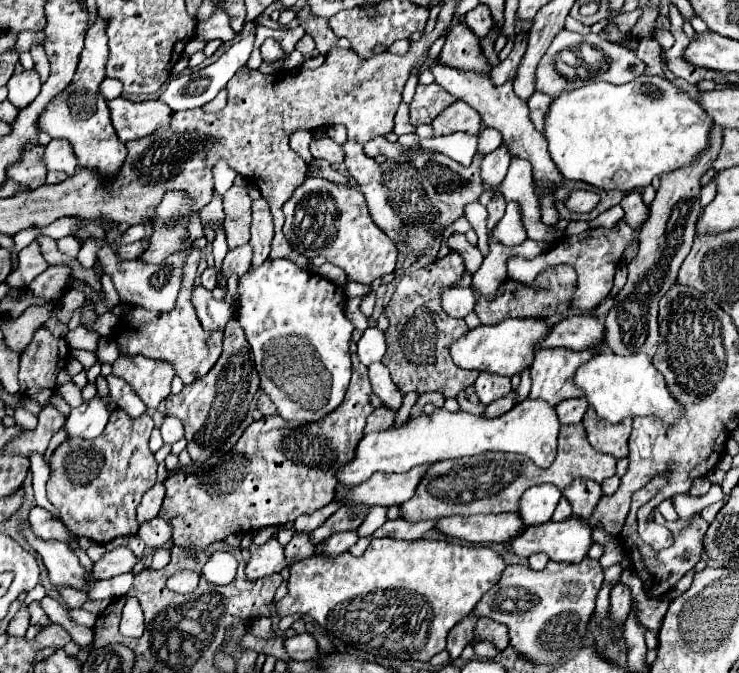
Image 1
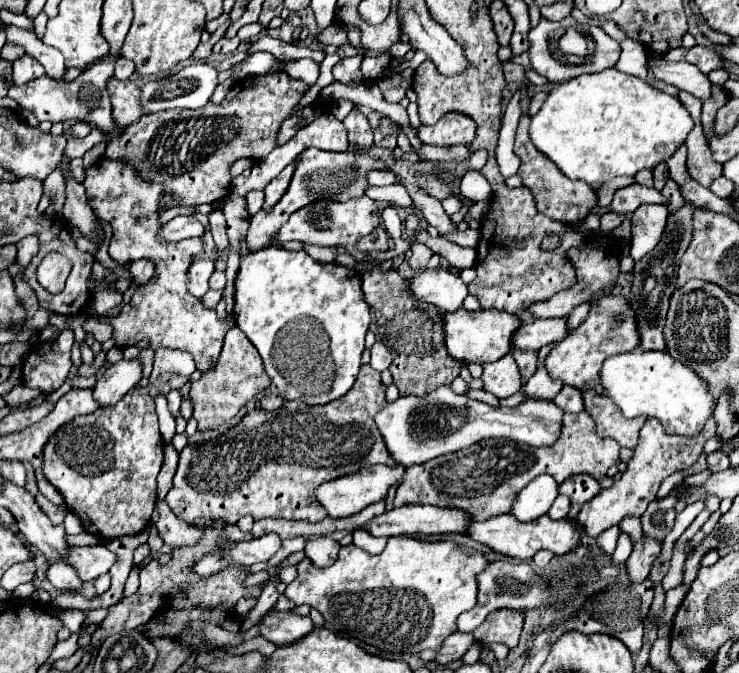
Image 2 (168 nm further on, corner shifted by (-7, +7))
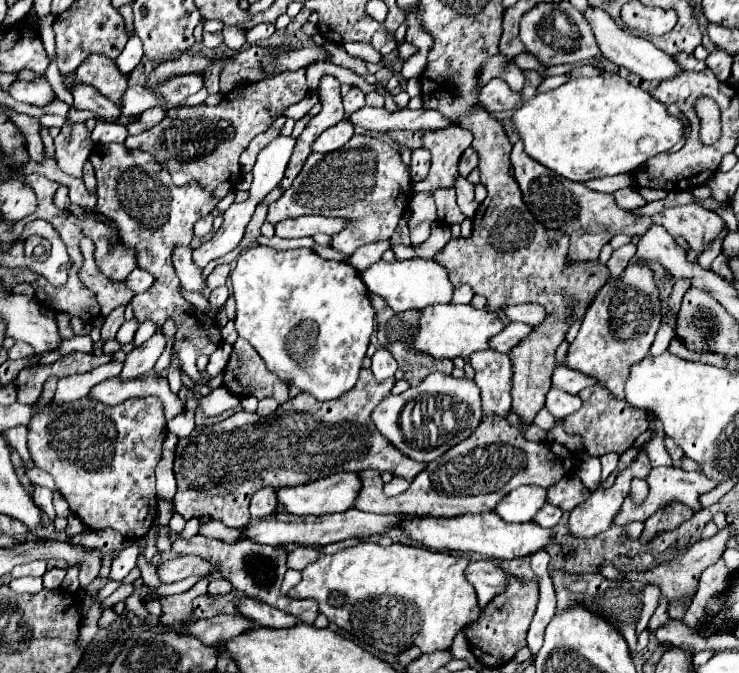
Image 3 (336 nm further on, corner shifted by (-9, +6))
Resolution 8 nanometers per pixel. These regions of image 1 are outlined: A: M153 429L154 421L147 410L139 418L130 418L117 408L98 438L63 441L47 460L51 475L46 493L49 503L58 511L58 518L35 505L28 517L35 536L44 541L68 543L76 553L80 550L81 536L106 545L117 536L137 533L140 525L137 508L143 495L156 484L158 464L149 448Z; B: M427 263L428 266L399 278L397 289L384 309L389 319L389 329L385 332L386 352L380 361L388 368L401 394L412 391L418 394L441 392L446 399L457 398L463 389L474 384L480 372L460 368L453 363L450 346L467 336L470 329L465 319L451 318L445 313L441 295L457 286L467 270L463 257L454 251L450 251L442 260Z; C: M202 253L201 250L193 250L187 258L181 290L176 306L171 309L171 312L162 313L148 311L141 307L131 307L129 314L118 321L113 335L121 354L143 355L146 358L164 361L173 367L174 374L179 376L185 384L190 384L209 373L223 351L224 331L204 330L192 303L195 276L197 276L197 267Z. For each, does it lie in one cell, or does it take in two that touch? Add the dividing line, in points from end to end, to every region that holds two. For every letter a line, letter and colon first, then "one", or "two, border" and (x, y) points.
A: two, border (57, 518), (68, 528), (78, 537)
B: one
C: one

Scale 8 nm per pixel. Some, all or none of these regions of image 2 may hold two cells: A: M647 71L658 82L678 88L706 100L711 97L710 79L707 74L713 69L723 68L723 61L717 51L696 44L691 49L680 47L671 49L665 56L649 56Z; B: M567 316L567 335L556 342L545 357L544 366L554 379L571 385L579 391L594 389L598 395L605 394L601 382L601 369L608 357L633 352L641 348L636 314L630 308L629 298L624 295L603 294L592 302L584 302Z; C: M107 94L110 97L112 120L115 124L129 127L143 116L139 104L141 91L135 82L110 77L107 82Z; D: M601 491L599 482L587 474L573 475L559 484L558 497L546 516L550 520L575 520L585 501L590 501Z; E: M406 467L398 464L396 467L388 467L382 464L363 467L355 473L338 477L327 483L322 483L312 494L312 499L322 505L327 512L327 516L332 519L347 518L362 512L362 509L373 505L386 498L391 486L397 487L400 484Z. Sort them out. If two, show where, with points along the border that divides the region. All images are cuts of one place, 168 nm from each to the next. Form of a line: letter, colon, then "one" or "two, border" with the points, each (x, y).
A: two, border (664, 58), (672, 61), (687, 60), (706, 74)
B: two, border (591, 302), (584, 320), (568, 332)
C: one
D: two, border (559, 494), (562, 494), (569, 501), (567, 518)
E: one

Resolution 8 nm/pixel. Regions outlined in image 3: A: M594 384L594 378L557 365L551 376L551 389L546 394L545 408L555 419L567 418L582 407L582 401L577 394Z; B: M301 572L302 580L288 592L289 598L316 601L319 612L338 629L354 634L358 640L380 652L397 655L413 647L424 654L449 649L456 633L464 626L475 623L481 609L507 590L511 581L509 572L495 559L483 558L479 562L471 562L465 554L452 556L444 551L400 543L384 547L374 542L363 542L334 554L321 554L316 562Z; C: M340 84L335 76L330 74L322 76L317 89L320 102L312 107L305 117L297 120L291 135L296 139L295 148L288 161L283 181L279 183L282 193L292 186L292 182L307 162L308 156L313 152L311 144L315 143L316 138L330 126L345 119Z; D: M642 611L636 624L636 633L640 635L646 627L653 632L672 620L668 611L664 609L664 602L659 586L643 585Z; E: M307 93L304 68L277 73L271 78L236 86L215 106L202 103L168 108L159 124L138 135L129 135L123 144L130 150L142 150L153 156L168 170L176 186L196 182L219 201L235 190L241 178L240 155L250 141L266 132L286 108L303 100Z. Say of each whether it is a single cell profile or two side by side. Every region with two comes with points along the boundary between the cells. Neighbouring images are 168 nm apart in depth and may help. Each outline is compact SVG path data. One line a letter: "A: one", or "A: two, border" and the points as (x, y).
A: two, border (551, 388), (563, 389), (576, 395)
B: two, border (471, 562), (465, 568), (464, 576), (475, 591), (477, 605), (481, 608)
C: two, border (320, 102), (320, 109), (307, 122), (296, 139)
D: two, border (662, 600), (657, 604), (657, 607), (647, 620), (647, 626)
E: one

